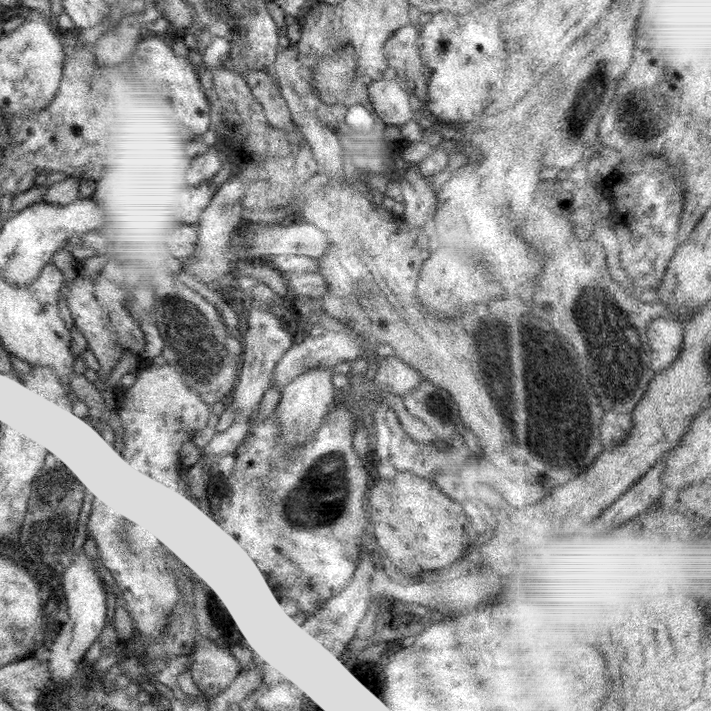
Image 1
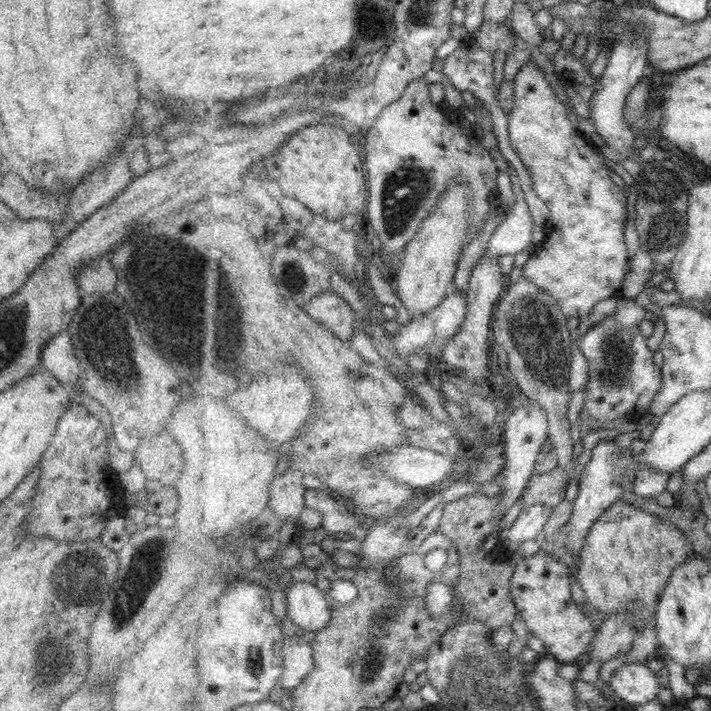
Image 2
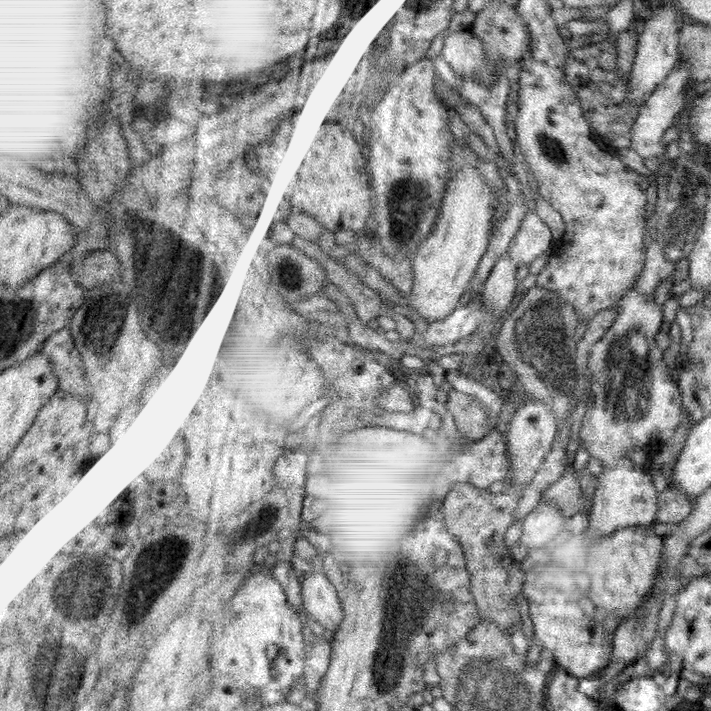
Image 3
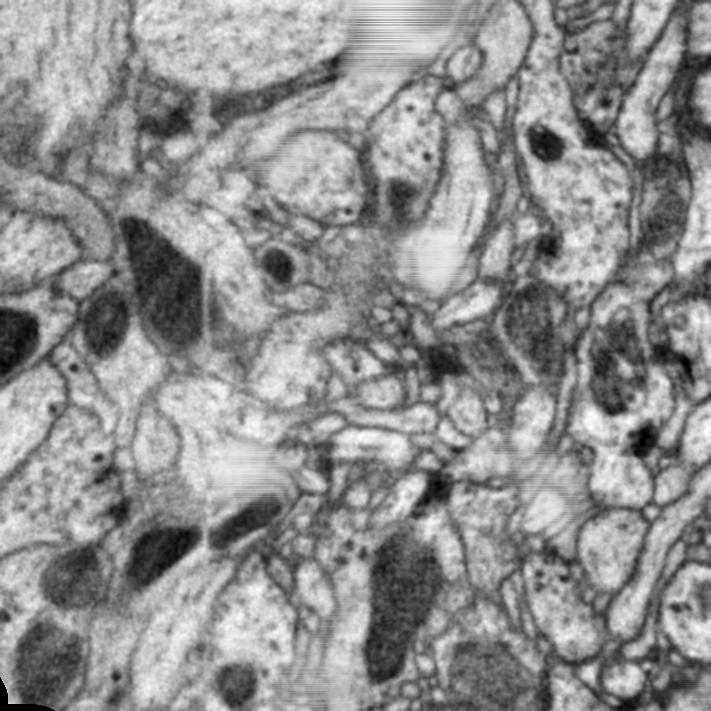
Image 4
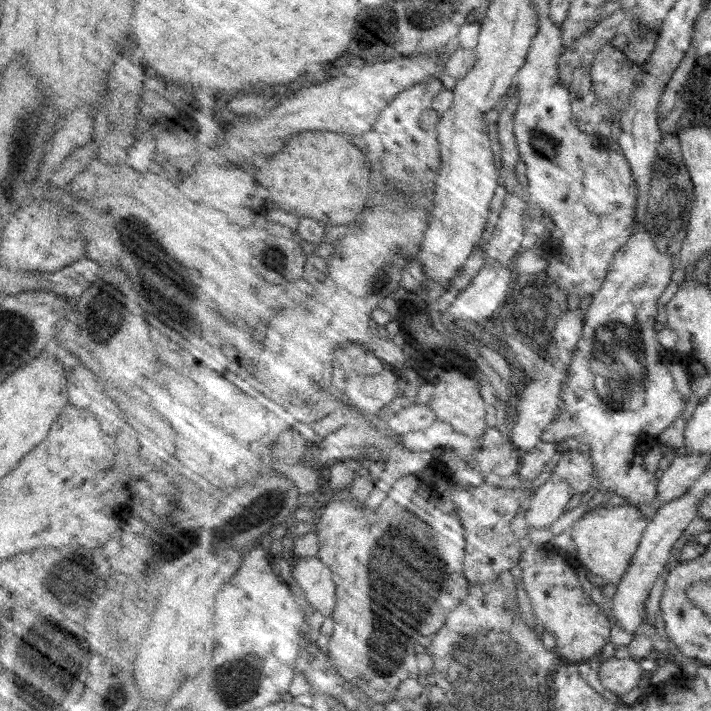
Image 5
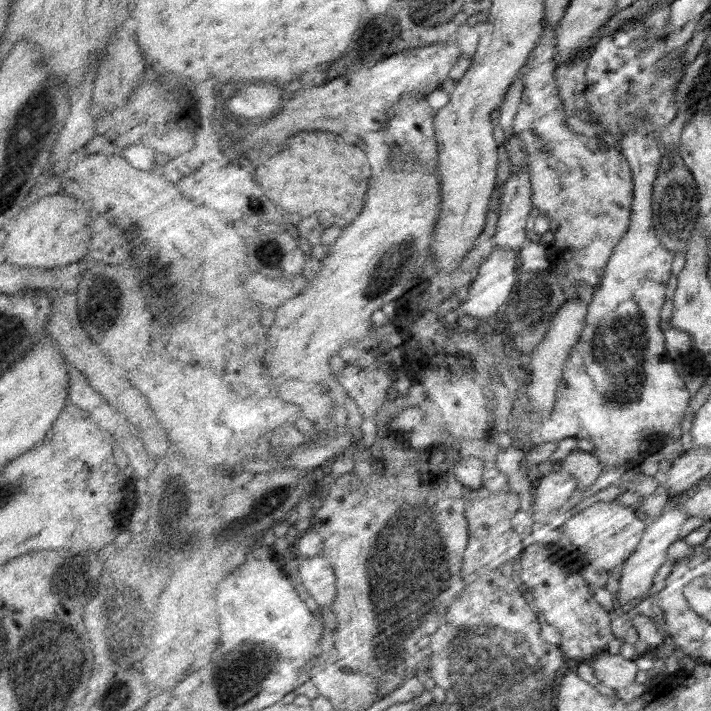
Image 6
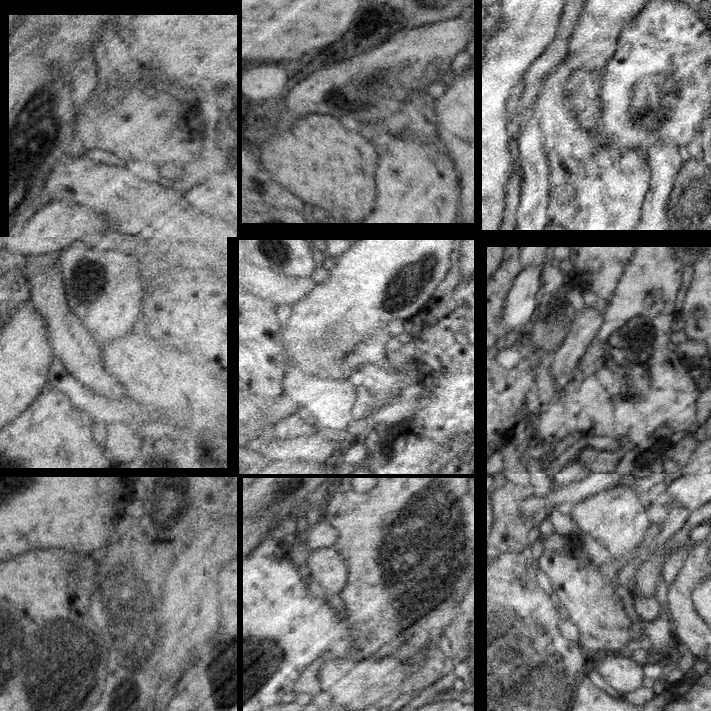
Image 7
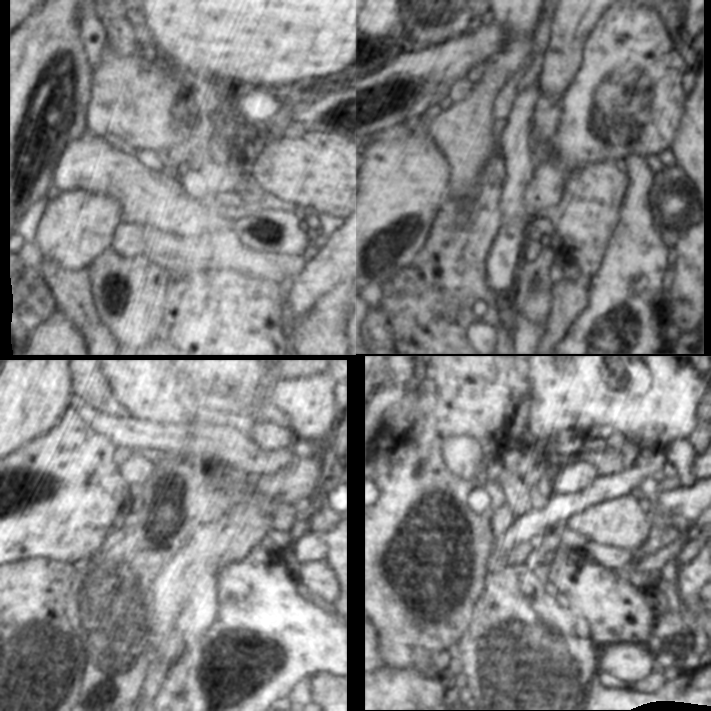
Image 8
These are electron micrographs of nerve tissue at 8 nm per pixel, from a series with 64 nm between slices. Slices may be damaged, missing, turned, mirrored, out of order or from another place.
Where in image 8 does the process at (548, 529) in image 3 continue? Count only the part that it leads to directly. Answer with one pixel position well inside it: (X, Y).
(578, 474)

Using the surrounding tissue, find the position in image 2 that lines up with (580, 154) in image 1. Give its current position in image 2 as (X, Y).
(137, 541)

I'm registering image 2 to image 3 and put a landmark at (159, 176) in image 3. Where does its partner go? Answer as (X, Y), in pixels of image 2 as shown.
(163, 185)

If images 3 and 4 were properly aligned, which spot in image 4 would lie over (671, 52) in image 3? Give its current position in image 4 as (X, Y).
(659, 26)

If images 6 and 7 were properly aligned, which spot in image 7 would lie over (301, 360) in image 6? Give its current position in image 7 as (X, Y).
(314, 361)

